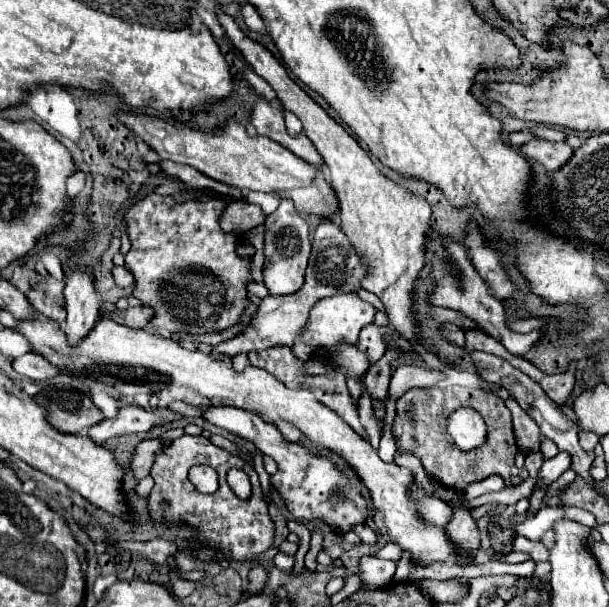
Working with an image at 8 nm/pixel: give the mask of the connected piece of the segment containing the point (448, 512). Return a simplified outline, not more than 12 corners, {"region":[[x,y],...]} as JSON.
{"region":[[412,483],[422,515],[436,525],[448,525],[454,509]]}

